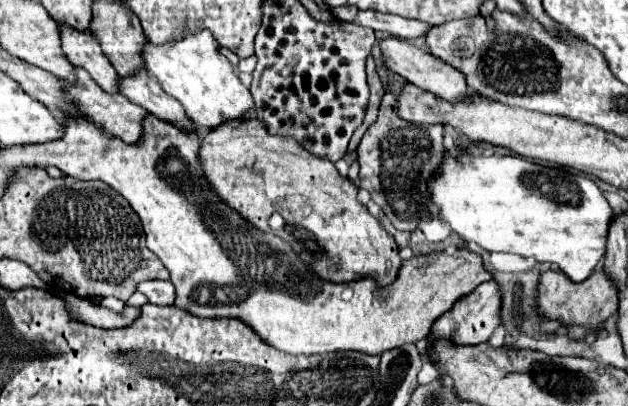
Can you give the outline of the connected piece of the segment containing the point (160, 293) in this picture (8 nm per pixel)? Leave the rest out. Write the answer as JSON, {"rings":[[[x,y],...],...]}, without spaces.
{"rings":[[[141,281],[137,283],[137,291],[141,291],[153,305],[173,305],[175,301],[175,287],[171,285],[171,281]]]}

